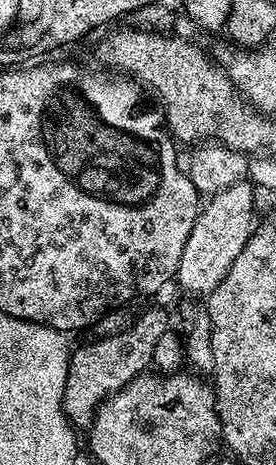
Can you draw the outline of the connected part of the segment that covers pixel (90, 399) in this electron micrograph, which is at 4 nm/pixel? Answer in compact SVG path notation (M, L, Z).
M147 309L120 333L91 339L88 345L80 349L72 348L63 396L63 414L72 426L90 426L92 417L108 397L152 368L153 349L168 329L167 317L161 310Z

